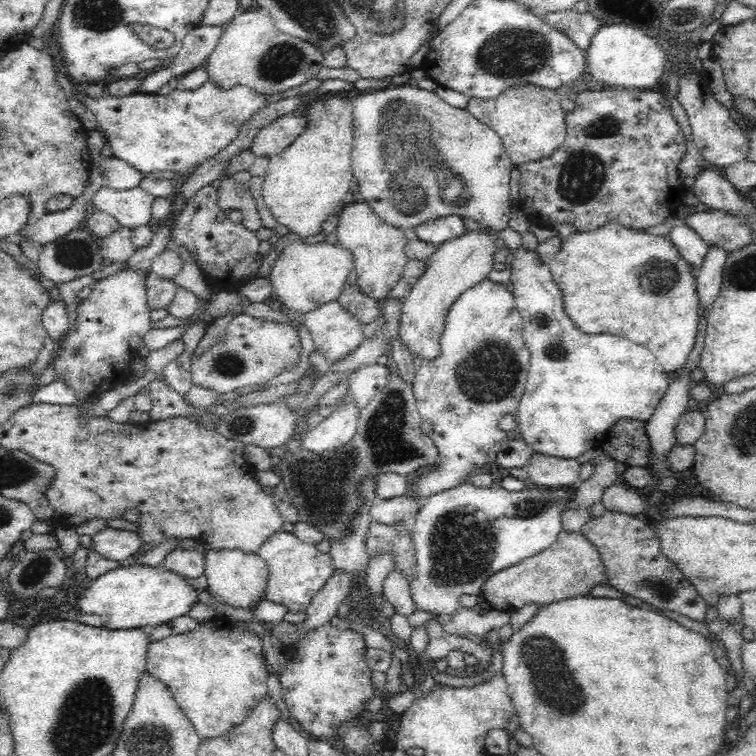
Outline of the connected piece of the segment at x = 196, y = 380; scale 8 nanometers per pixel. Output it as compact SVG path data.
M246 314L236 315L234 324L226 328L222 342L214 344L192 362L193 384L213 392L241 392L292 370L297 366L300 352L300 339L290 325L270 324L268 320L254 320Z

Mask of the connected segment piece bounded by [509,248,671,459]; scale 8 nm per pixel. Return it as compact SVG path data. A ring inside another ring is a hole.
M520 248L513 257L513 262L509 268L511 272L511 285L509 288L513 293L517 311L522 317L523 339L525 340L526 348L530 351L527 385L525 393L521 396L516 416L517 428L519 432L521 432L520 438L526 441L528 447L530 447L533 452L538 452L545 456L554 456L560 459L576 459L589 450L602 447L602 442L604 442L606 434L608 434L608 429L621 418L631 418L632 420L646 422L655 411L662 397L666 394L671 380L671 375L665 372L662 365L658 362L658 359L656 359L656 356L654 356L654 353L650 352L650 349L645 346L630 342L630 340L626 340L626 338L616 338L616 336L602 336L602 352L600 352L600 336L594 336L594 340L592 340L592 338L582 336L583 332L578 332L578 328L575 327L572 319L565 313L563 294L553 279L549 265L542 263L542 260L538 259L536 252L526 252L526 250Z

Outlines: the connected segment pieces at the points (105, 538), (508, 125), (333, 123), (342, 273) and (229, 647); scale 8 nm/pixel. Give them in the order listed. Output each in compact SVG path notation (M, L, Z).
M106 528L97 533L92 537L91 546L102 558L116 562L126 560L126 558L144 552L146 549L137 532L114 530L114 528Z
M514 85L493 99L469 99L466 111L499 134L514 168L520 168L528 161L546 160L565 140L566 118L560 101L554 89Z
M348 98L314 101L306 110L308 124L298 138L269 159L262 185L263 199L279 224L300 238L320 233L322 223L337 212L349 193L353 175L353 105Z
M324 241L305 246L296 242L288 246L270 268L268 279L272 287L271 294L274 293L275 298L286 306L285 309L300 312L303 316L323 304L337 300L353 266L353 254L338 244L333 246Z
M218 617L203 621L194 630L152 641L147 648L146 669L160 683L165 684L178 707L182 708L192 722L202 742L218 738L244 724L251 710L268 695L266 681L269 666L262 653L262 638L248 629L248 623L244 621Z

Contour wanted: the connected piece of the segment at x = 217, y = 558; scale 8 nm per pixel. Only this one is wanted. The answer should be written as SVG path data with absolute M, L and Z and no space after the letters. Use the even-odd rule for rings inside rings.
M209 549L205 553L203 575L208 580L210 597L236 608L256 606L265 598L269 584L268 563L257 553L243 553L238 549Z

